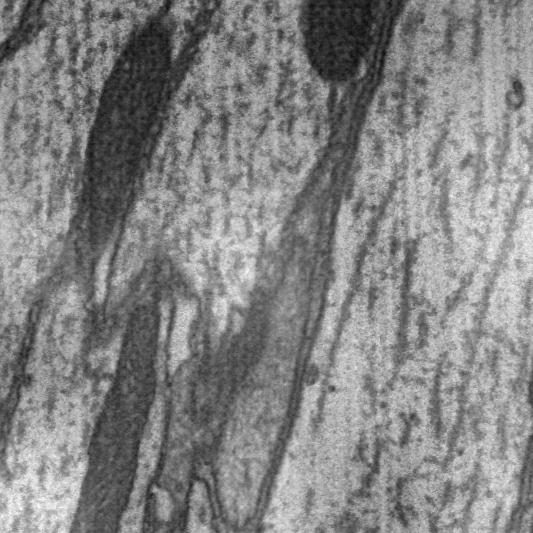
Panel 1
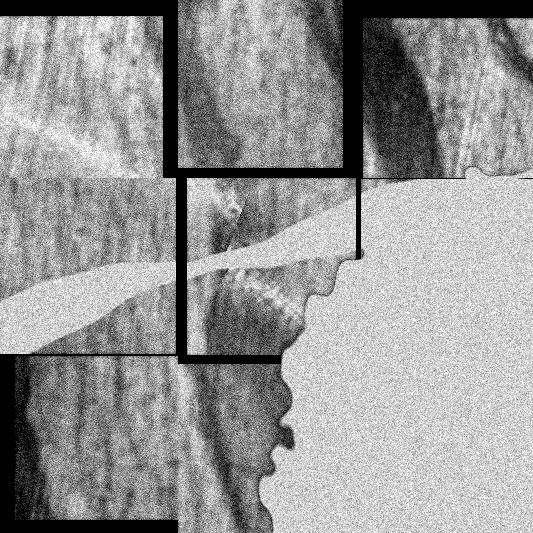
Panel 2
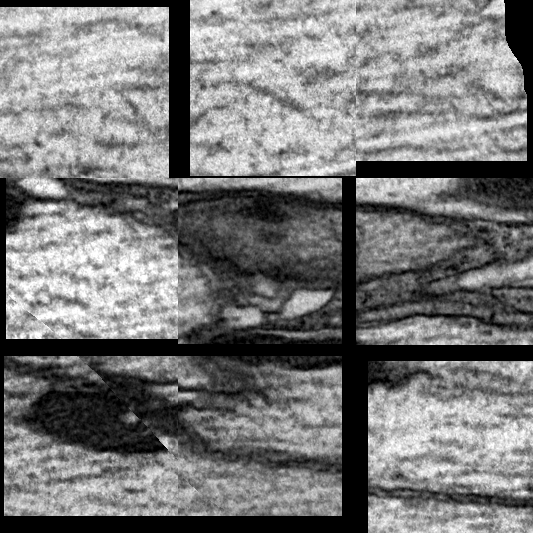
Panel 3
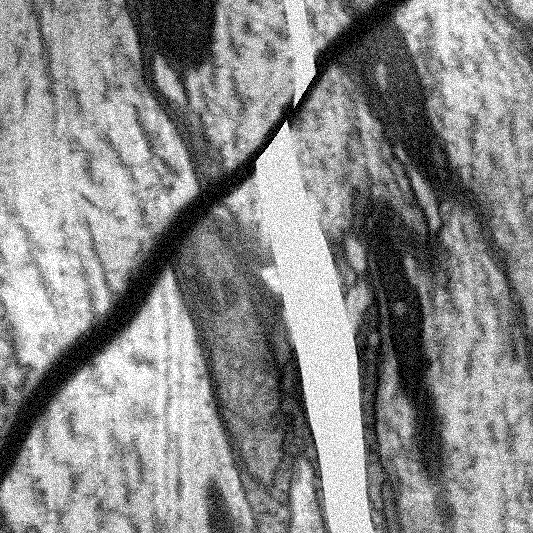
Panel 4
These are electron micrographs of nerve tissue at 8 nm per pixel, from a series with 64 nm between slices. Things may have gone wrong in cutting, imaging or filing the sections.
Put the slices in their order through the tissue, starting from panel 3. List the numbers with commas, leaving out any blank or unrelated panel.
3, 4, 2, 1

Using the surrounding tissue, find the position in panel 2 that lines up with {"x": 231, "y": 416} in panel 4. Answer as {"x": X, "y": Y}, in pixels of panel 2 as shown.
{"x": 239, "y": 474}

